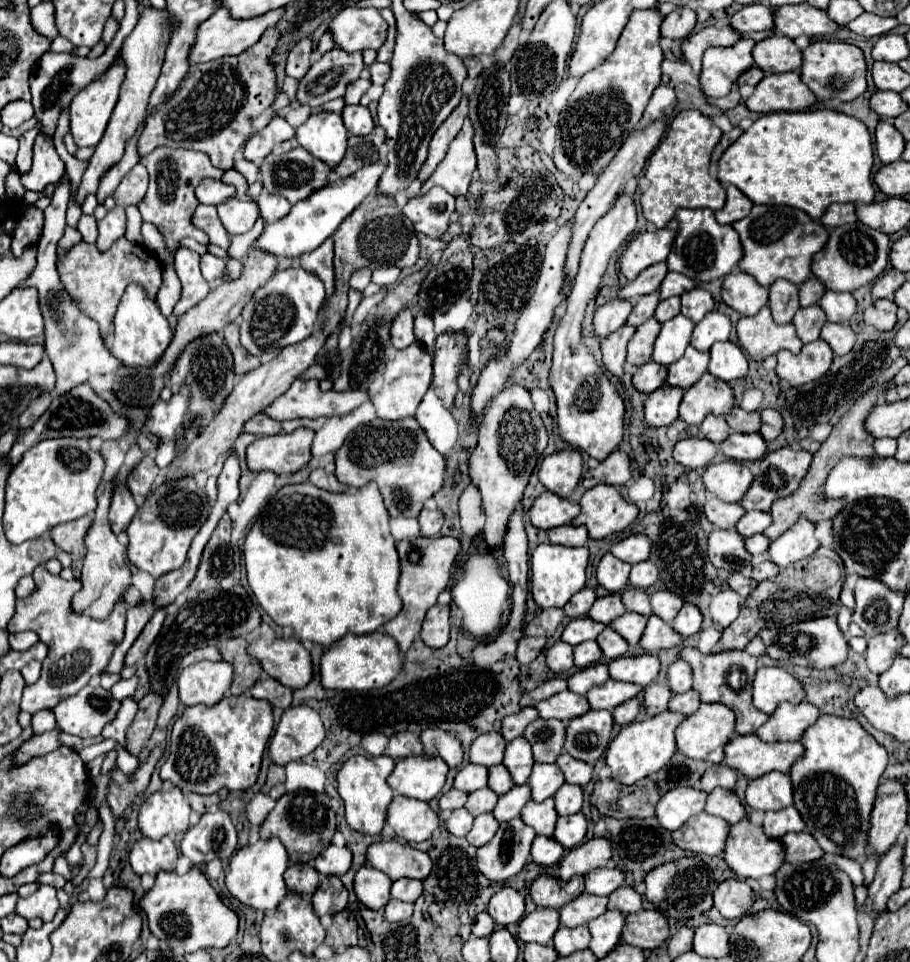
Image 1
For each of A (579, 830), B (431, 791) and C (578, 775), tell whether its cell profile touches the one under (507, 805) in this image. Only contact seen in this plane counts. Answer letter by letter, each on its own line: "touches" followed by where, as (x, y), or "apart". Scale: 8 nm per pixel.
A: apart
B: apart
C: apart

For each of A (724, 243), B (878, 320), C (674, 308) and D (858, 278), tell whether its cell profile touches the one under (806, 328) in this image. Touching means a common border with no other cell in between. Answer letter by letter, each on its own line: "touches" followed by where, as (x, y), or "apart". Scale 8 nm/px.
A: apart
B: apart
C: apart
D: apart

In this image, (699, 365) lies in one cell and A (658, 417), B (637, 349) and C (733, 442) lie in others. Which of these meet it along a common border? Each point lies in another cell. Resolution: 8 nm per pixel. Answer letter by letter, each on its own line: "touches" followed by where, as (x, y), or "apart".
A: touches (675, 386)
B: apart
C: apart

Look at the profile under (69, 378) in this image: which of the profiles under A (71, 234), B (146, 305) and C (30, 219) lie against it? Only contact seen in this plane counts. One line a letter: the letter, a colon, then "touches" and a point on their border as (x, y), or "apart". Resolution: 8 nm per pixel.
A: touches (58, 241)
B: touches (114, 356)
C: touches (42, 226)

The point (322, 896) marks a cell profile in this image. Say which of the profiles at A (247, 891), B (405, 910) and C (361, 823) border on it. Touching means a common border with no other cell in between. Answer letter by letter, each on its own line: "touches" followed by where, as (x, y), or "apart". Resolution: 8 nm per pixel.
A: apart
B: apart
C: apart

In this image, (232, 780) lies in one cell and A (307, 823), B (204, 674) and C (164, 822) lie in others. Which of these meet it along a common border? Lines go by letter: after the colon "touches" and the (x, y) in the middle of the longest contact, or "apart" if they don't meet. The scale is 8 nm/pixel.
A: apart
B: touches (204, 703)
C: touches (178, 787)

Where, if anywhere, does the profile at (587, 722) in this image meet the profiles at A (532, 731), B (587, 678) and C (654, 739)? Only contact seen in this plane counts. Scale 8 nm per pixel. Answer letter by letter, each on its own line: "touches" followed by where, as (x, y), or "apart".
A: touches (563, 737)
B: apart
C: touches (606, 748)

